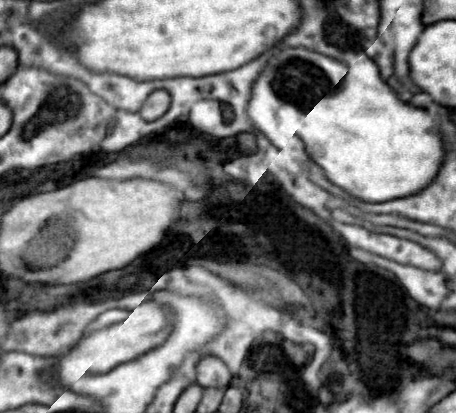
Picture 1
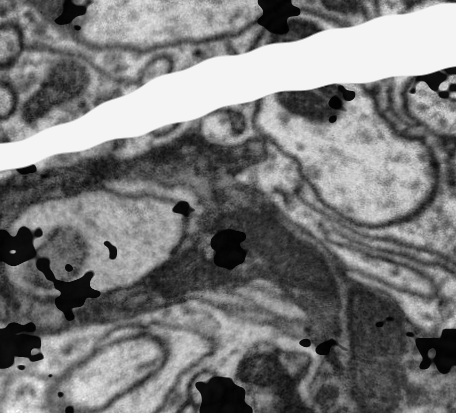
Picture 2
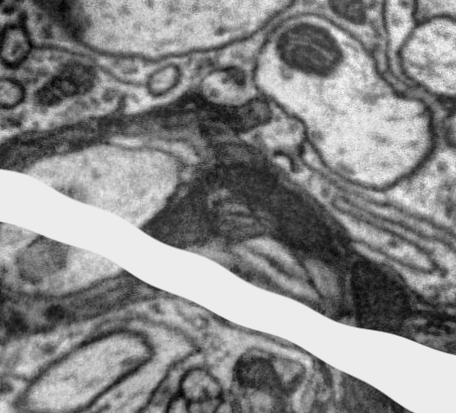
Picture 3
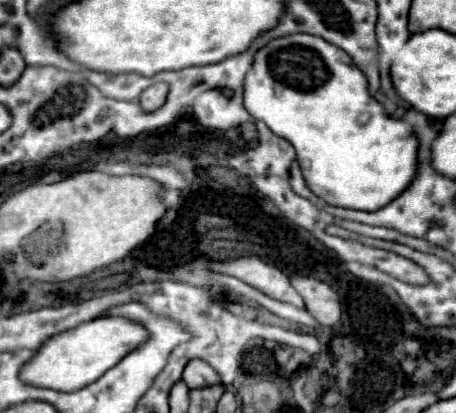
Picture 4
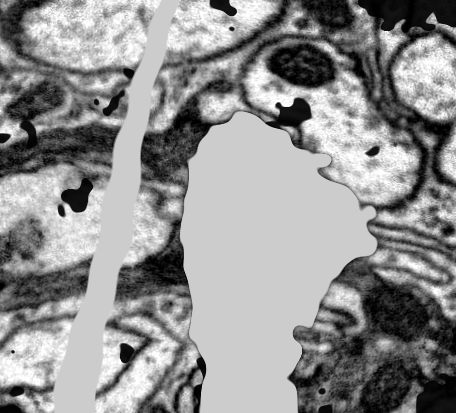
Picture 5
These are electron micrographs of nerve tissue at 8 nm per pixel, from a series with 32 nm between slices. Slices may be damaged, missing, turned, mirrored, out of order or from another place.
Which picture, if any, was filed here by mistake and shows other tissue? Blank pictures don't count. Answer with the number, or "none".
none

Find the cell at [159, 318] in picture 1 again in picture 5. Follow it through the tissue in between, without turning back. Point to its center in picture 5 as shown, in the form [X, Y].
[45, 353]

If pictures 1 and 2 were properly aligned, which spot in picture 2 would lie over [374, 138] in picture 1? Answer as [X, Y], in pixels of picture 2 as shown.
[370, 163]

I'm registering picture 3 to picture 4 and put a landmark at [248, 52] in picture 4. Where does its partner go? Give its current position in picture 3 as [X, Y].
[255, 31]

